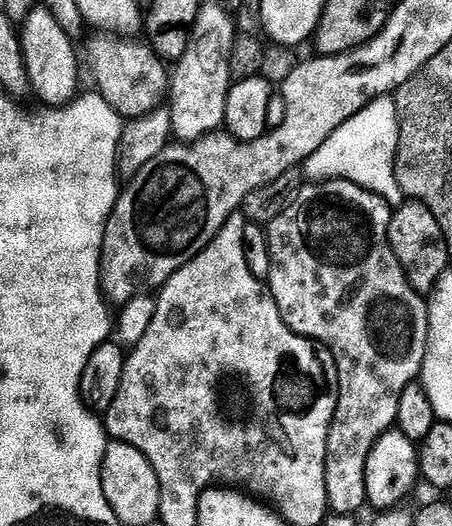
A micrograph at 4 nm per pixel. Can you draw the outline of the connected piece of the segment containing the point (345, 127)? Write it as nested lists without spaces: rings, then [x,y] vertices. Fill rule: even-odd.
[[[381,95],[379,99],[365,105],[354,117],[350,117],[326,140],[303,164],[302,170],[309,180],[326,183],[345,179],[348,185],[356,184],[380,195],[391,205],[405,202],[406,196],[396,180],[396,154],[400,148],[400,114],[396,112],[396,100],[392,95]]]

